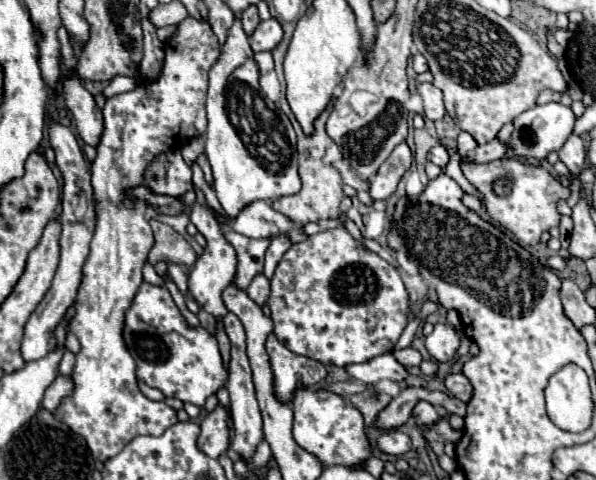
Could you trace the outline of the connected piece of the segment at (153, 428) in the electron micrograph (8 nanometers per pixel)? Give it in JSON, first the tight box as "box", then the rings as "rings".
{"box":[54,16,220,462],"rings":[[[192,16],[184,18],[184,22],[176,26],[176,32],[168,44],[174,50],[174,54],[164,56],[164,66],[156,82],[146,82],[144,86],[136,86],[130,92],[112,96],[106,100],[106,106],[102,108],[104,132],[100,136],[96,160],[90,164],[98,218],[96,218],[96,232],[90,244],[90,256],[84,264],[84,278],[76,296],[76,316],[70,322],[70,332],[80,340],[82,350],[76,356],[76,366],[72,370],[74,392],[72,396],[64,398],[64,402],[60,404],[54,416],[62,420],[72,432],[80,434],[86,440],[92,456],[102,462],[116,456],[132,438],[140,434],[160,436],[168,426],[178,422],[176,412],[170,406],[166,406],[164,402],[150,400],[140,392],[136,384],[136,364],[134,364],[134,358],[128,354],[128,348],[124,346],[124,336],[122,336],[124,310],[128,310],[128,306],[132,304],[132,298],[136,296],[136,290],[144,282],[142,268],[146,264],[148,250],[152,248],[152,242],[154,242],[152,228],[144,218],[146,204],[132,202],[128,196],[124,196],[124,190],[144,182],[144,170],[148,168],[148,162],[156,158],[156,154],[168,152],[172,148],[182,148],[194,136],[204,134],[206,130],[204,102],[206,102],[206,88],[208,88],[208,68],[216,62],[220,54],[220,44],[210,24],[204,20],[196,20]]]}

